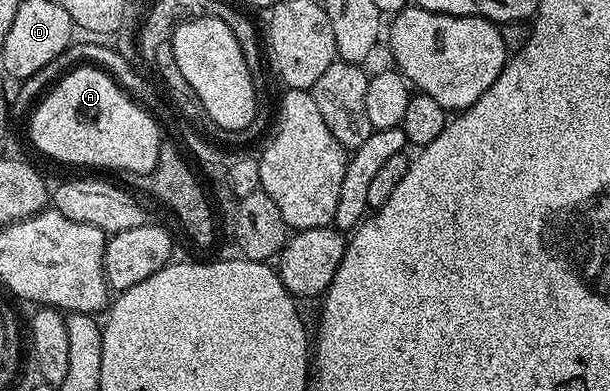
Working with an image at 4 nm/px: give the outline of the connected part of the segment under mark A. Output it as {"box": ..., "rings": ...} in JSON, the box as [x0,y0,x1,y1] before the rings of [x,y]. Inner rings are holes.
{"box":[30,64,161,174],"rings":[[[83,64],[78,68],[68,69],[66,74],[54,83],[38,99],[37,105],[34,107],[33,113],[30,115],[31,118],[31,142],[44,154],[47,158],[56,158],[59,162],[72,162],[75,166],[100,166],[103,170],[117,170],[117,172],[127,171],[135,174],[148,174],[150,170],[157,164],[159,159],[159,141],[161,139],[160,123],[156,121],[154,117],[139,102],[135,101],[134,98],[125,90],[114,77],[106,69],[99,68],[101,70],[94,70],[96,68],[91,64]]]}

